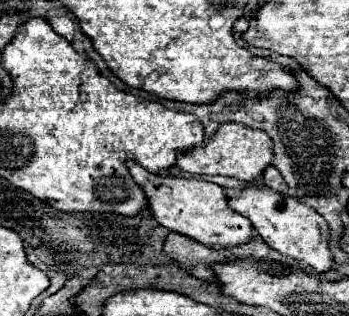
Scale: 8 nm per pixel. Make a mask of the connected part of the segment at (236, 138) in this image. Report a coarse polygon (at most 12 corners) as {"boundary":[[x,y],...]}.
{"boundary":[[239,123],[219,125],[181,151],[191,175],[255,181],[271,163],[271,139]]}

